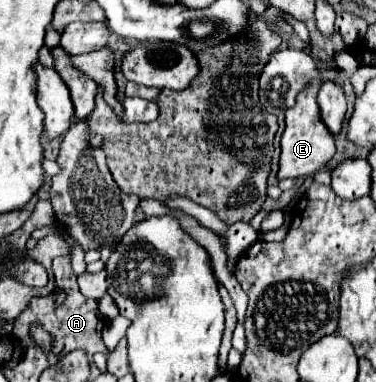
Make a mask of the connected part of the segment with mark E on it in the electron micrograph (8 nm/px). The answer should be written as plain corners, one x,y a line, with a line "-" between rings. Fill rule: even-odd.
319,81
311,83
307,89
303,89
297,97
295,107
291,107
285,113
285,131
281,137
281,159
279,159
279,171
277,179
287,179
287,177
309,177
317,173
321,167
327,165
327,161
335,153
335,143
333,135
329,135
327,127
323,121
319,121
319,107
317,107
317,91
319,91

